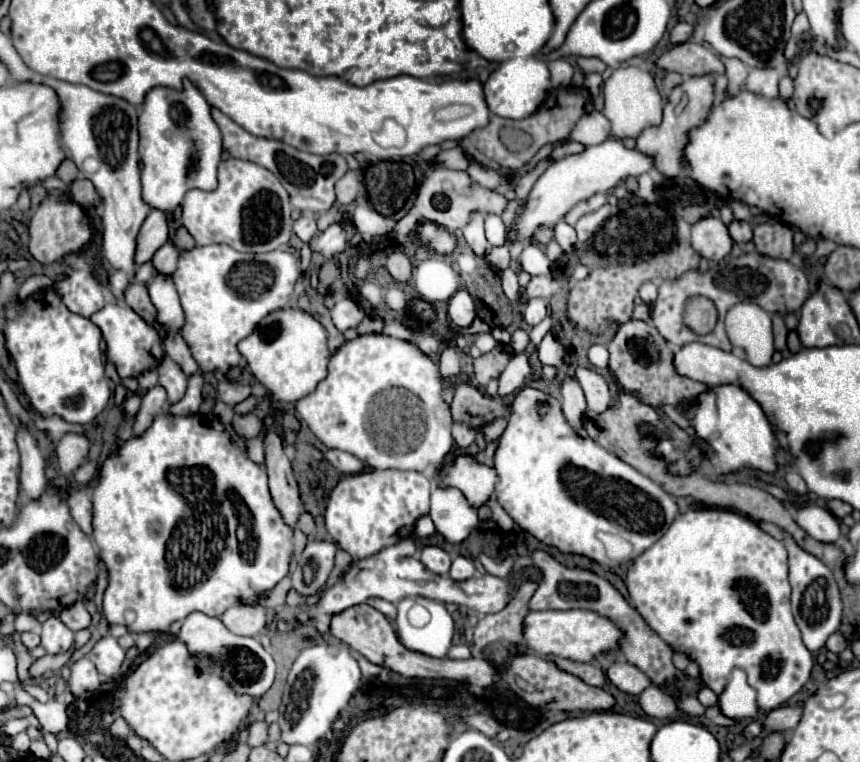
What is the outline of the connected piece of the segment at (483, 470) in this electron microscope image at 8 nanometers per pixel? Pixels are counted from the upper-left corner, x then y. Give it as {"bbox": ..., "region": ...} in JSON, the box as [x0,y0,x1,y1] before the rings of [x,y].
{"bbox":[437,455,497,507],"region":[[[469,455],[455,457],[449,471],[437,475],[439,485],[461,489],[467,501],[471,501],[475,507],[483,505],[493,495],[495,479],[497,473],[493,473],[491,465],[479,465]]]}

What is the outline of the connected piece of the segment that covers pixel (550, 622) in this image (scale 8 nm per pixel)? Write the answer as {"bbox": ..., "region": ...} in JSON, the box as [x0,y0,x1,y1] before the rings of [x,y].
{"bbox":[525,609,623,663],"region":[[[569,609],[569,611],[531,611],[525,617],[525,643],[535,653],[559,655],[571,661],[589,663],[599,655],[607,655],[619,649],[619,641],[623,639],[623,631],[609,617],[603,617],[589,609]]]}

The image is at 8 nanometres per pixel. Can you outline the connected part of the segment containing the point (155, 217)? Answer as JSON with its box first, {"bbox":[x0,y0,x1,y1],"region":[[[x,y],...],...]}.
{"bbox":[135,209,169,265],"region":[[[153,209],[147,219],[143,221],[139,235],[137,235],[137,251],[135,251],[135,265],[143,265],[153,259],[155,251],[169,241],[169,223],[165,213]]]}

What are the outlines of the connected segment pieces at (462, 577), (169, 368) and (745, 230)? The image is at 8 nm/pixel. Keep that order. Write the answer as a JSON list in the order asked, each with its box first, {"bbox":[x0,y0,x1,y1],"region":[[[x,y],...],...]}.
[{"bbox":[449,557,475,581],"region":[[[455,557],[453,559],[451,571],[449,571],[449,577],[453,581],[467,581],[473,575],[475,575],[475,565],[471,559],[467,559],[467,557]]]},{"bbox":[157,357,187,407],"region":[[[169,357],[161,361],[157,371],[159,371],[159,383],[167,391],[167,407],[171,407],[183,399],[187,391],[187,377],[181,373],[181,369],[177,369],[177,365],[173,365],[173,361],[169,361]]]},{"bbox":[729,221,751,243],"region":[[[733,221],[729,225],[729,233],[735,243],[749,243],[751,241],[751,225],[747,221]]]}]

